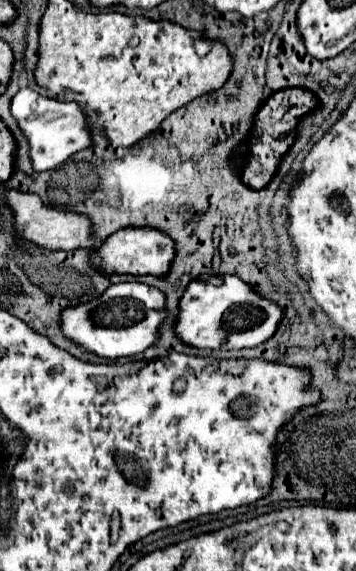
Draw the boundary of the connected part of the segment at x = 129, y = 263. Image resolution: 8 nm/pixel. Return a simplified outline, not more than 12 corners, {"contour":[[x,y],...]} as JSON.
{"contour":[[154,228],[112,234],[92,264],[106,276],[162,276],[176,246]]}

